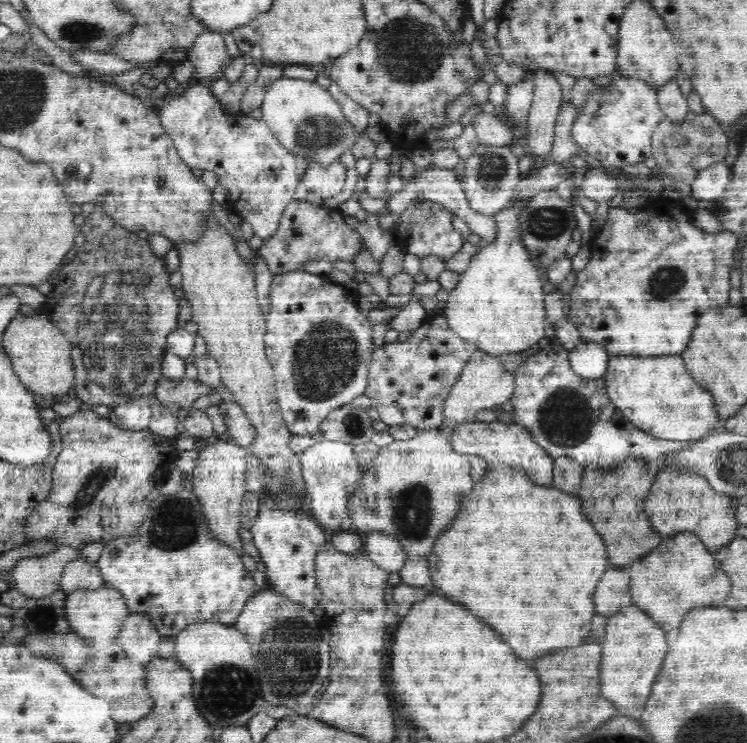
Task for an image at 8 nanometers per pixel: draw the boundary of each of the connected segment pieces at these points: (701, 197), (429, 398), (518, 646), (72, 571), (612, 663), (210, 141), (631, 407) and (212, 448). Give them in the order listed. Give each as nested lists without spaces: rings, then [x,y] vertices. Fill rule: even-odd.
[[[719,162],[701,170],[692,182],[691,197],[697,201],[717,201],[724,195],[731,179],[731,168]]]
[[[431,315],[422,325],[422,330],[414,332],[405,342],[386,343],[373,350],[369,366],[368,384],[365,395],[370,398],[370,407],[376,408],[379,420],[388,426],[409,424],[416,430],[438,428],[444,422],[444,400],[458,380],[466,363],[478,350],[478,346],[459,338],[448,325],[446,315]]]
[[[490,463],[487,467],[482,480],[474,483],[472,494],[462,502],[458,518],[430,552],[431,583],[450,600],[468,606],[476,616],[484,618],[520,658],[528,660],[544,656],[552,648],[580,646],[590,634],[590,620],[596,614],[592,596],[608,566],[602,538],[582,514],[578,498],[554,486],[532,482],[520,466]]]
[[[81,556],[66,564],[59,582],[59,589],[67,594],[80,588],[94,590],[102,586],[103,578],[95,562],[86,562]]]
[[[628,606],[622,608],[618,614],[610,616],[606,636],[601,645],[602,694],[616,706],[617,712],[626,716],[634,706],[642,706],[650,696],[650,690],[668,652],[666,632],[660,630],[656,622],[648,614],[644,614],[643,610],[638,610],[636,606]]]
[[[199,83],[191,87],[182,87],[180,92],[171,94],[171,99],[165,99],[156,111],[162,127],[172,137],[173,145],[181,159],[190,168],[212,170],[216,173],[217,182],[228,190],[229,205],[237,208],[238,213],[242,214],[242,220],[250,224],[254,230],[255,236],[263,239],[275,236],[282,214],[290,202],[295,200],[296,186],[302,181],[308,162],[301,156],[287,152],[263,119],[257,120],[241,113],[226,113],[221,109],[210,87]]]
[[[609,355],[608,368],[603,379],[609,399],[623,414],[624,419],[654,438],[682,442],[696,441],[714,433],[722,426],[712,396],[696,386],[696,382],[684,368],[682,356]]]
[[[213,438],[198,451],[200,451],[200,460],[191,475],[193,493],[197,496],[198,505],[213,538],[235,550],[235,553],[241,557],[244,552],[239,530],[244,521],[244,512],[239,508],[239,504],[246,492],[244,475],[250,451],[230,438],[223,440]]]

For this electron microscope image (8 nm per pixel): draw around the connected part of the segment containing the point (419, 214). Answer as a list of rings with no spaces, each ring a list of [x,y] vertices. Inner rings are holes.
[[[431,203],[408,206],[408,209],[396,219],[397,225],[393,229],[395,244],[404,249],[406,255],[413,254],[419,258],[437,256],[443,262],[450,260],[456,252],[468,248],[466,240],[463,240],[452,225],[455,212]]]

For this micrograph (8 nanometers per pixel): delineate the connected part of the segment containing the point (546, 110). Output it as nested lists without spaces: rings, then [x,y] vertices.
[[[537,70],[531,73],[534,78],[534,100],[528,112],[527,139],[530,152],[537,156],[540,160],[548,161],[552,144],[554,144],[554,126],[556,126],[556,118],[558,118],[558,110],[562,104],[565,92],[554,77],[556,72]]]

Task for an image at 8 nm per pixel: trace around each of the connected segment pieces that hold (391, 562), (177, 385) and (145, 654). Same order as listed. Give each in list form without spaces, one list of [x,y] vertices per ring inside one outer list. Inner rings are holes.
[[[369,532],[364,547],[374,565],[389,573],[399,572],[408,557],[400,541],[383,532]]]
[[[161,376],[154,396],[170,411],[177,412],[182,408],[191,408],[201,396],[210,396],[213,386],[206,385],[198,379],[184,377],[172,380]]]
[[[129,614],[117,640],[130,660],[145,666],[156,658],[161,638],[147,614]]]

